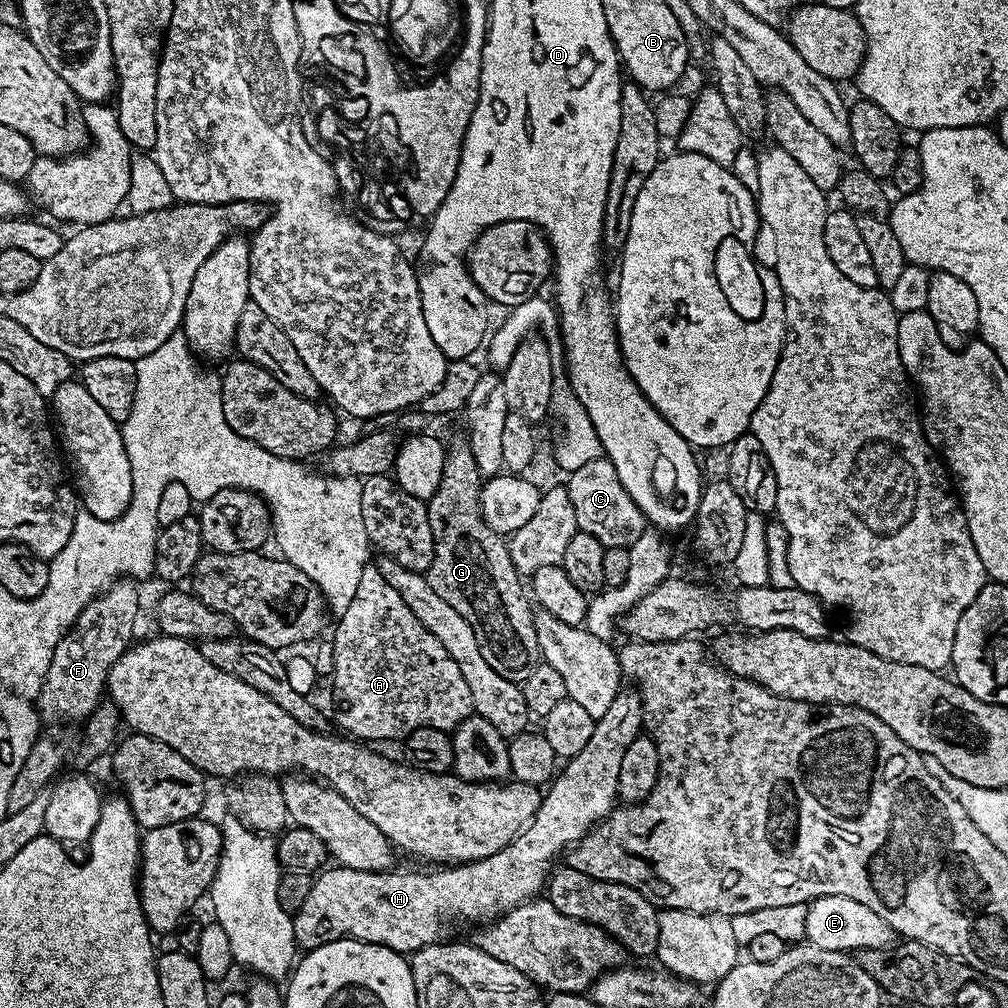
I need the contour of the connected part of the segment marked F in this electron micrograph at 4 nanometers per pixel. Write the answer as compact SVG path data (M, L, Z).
M120 578L91 600L54 646L46 678L40 687L39 707L56 720L87 721L101 707L112 663L127 652L133 643L132 627L140 612L140 592L128 578Z

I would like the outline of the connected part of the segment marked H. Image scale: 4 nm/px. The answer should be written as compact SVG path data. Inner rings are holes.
M621 689L610 709L595 721L590 740L577 756L571 757L568 764L551 781L536 808L536 817L526 825L519 836L515 836L505 848L481 860L469 860L455 866L440 866L437 872L427 876L424 872L396 872L387 870L367 872L343 866L325 867L313 879L310 895L302 910L292 917L296 943L301 949L311 950L326 946L335 940L361 940L367 944L380 944L401 954L411 954L428 944L435 944L451 924L472 924L480 926L495 921L496 917L524 904L527 900L539 897L546 881L557 863L556 855L567 853L573 844L600 823L617 803L618 778L622 758L628 747L637 743L639 732L643 731L644 704L637 689Z

